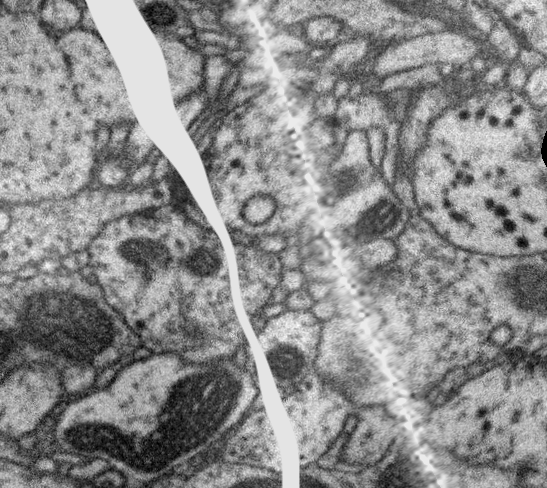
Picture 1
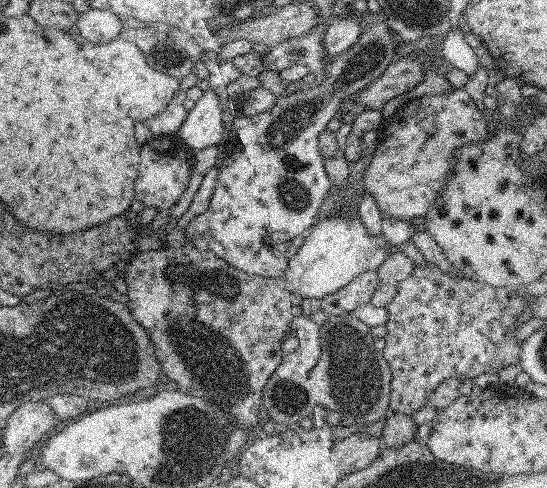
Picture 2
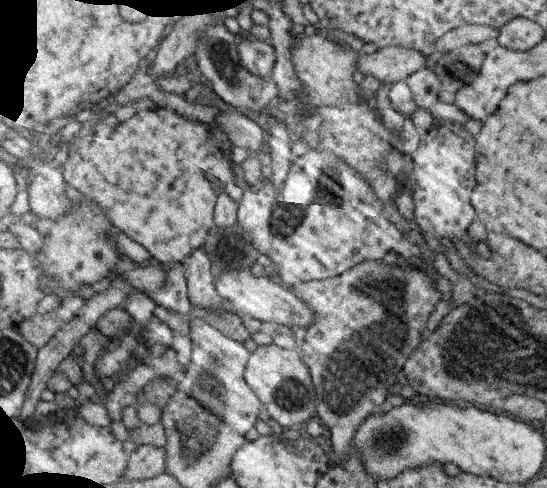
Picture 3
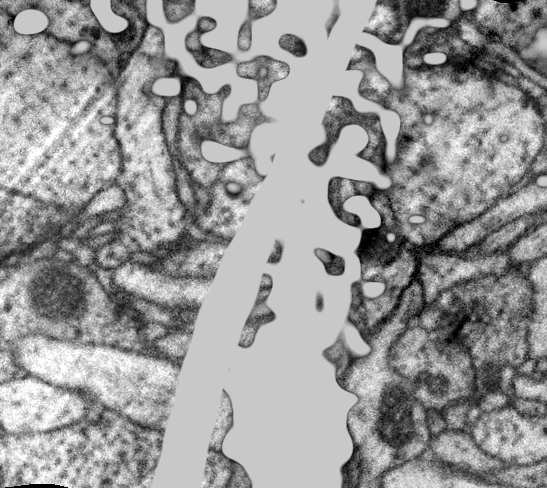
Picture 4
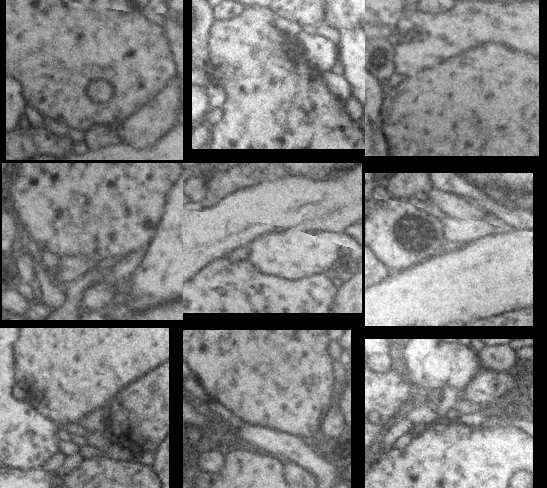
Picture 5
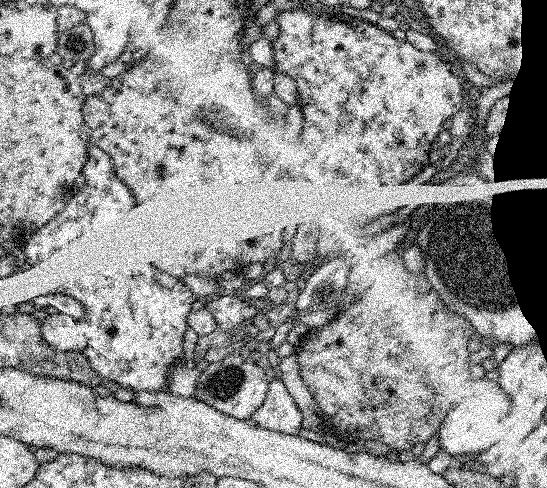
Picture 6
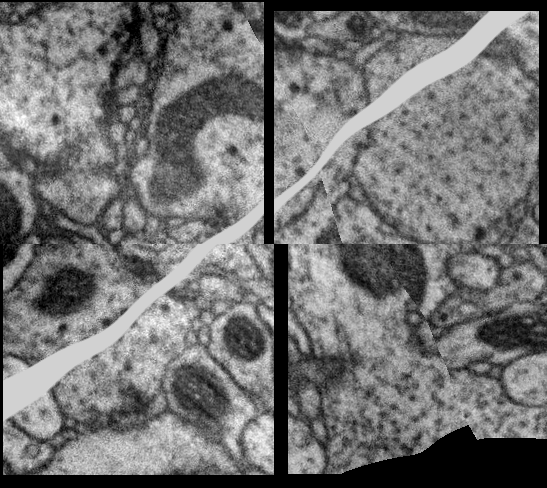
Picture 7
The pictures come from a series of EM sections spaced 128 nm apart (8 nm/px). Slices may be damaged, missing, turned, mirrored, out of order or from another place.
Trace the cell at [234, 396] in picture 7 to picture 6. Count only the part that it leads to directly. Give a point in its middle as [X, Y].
[278, 414]

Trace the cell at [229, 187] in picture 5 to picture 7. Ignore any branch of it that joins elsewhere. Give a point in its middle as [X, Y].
[525, 283]

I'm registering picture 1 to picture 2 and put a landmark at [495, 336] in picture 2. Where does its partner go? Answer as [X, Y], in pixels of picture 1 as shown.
[515, 304]

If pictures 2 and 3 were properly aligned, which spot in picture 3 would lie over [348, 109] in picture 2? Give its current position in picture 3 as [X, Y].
[253, 140]

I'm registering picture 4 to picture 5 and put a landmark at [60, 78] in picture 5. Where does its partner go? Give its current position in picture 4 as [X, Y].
[480, 377]

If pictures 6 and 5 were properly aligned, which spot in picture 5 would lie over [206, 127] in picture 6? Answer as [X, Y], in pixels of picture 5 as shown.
[80, 173]

